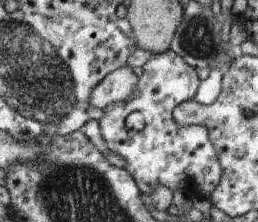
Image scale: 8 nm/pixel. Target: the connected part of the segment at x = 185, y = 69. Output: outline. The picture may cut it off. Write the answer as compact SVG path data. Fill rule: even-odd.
M172 49L155 54L142 68L132 96L106 106L105 113L98 120L107 148L126 160L126 169L143 194L151 196L158 186L168 186L172 190L179 188L186 194L202 192L212 197L220 184L222 170L208 127L204 124L180 126L174 120L175 108L194 99L199 91L202 82L198 78L198 69ZM132 112L143 115L145 125L140 131L126 129L125 120Z

